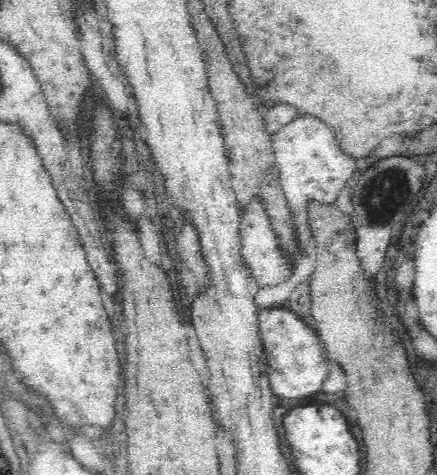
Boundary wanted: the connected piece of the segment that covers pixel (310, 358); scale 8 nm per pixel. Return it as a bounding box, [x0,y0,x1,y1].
[258,309,329,399]

